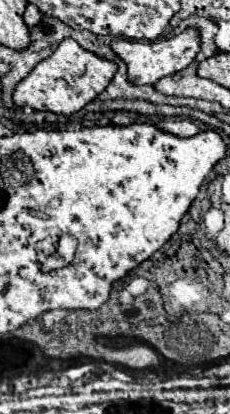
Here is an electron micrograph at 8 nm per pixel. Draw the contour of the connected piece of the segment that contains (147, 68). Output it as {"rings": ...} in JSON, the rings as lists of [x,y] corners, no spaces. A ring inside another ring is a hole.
{"rings":[[[187,28],[181,34],[167,38],[167,40],[165,38],[155,40],[155,42],[149,42],[149,40],[115,40],[111,44],[115,54],[125,60],[131,84],[155,84],[159,78],[187,68],[195,60],[199,46],[201,46],[199,28]]]}

